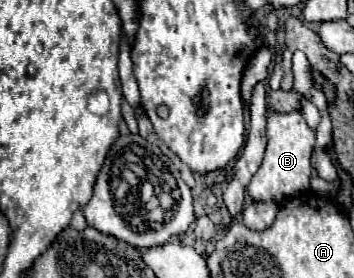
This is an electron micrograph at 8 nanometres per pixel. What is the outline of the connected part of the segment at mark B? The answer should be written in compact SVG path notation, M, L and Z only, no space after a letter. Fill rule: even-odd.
M268 109L266 111L266 137L268 137L268 147L264 153L264 161L260 169L254 173L246 191L254 201L284 203L310 189L310 173L312 173L310 155L316 143L316 133L306 125L300 111L276 113Z

